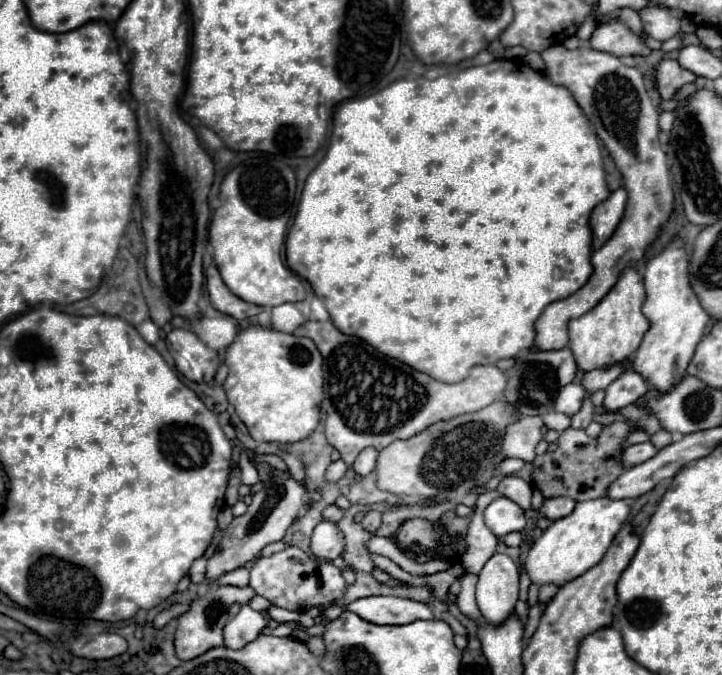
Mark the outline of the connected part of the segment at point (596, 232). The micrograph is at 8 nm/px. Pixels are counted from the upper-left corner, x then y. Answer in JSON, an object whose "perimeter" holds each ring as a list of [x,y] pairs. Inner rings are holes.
{"perimeter":[[[617,189],[609,195],[609,199],[599,203],[591,211],[589,227],[591,227],[591,233],[593,233],[593,249],[603,247],[607,243],[607,239],[613,235],[619,221],[623,219],[625,205],[627,205],[627,191]]]}

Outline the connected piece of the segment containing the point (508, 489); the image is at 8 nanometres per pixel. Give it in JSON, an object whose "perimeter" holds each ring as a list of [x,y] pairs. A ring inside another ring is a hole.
{"perimeter":[[[505,477],[501,479],[501,483],[497,485],[497,493],[501,497],[507,497],[511,501],[515,501],[521,509],[529,509],[531,507],[531,485],[519,477]]]}

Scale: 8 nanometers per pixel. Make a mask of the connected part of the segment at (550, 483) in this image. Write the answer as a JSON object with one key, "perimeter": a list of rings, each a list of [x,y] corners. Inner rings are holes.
{"perimeter":[[[615,421],[611,425],[603,425],[599,437],[589,437],[585,429],[567,427],[559,439],[557,449],[537,455],[533,461],[531,485],[543,491],[543,497],[571,497],[573,501],[597,499],[603,497],[609,485],[621,475],[623,461],[621,461],[621,443],[631,435],[635,429],[633,421]]]}

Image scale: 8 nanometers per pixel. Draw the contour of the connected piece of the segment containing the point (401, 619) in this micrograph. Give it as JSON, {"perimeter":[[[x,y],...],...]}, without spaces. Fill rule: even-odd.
{"perimeter":[[[363,597],[347,605],[349,611],[375,625],[407,625],[417,619],[433,619],[427,605],[401,597]]]}

